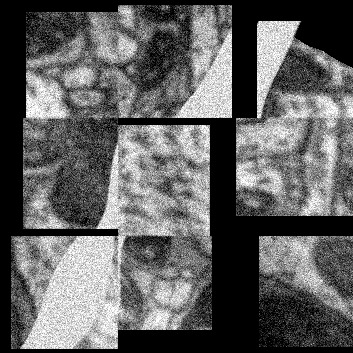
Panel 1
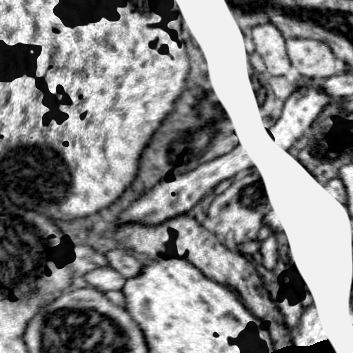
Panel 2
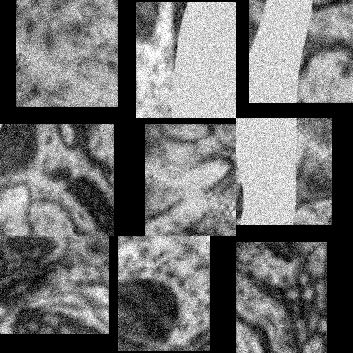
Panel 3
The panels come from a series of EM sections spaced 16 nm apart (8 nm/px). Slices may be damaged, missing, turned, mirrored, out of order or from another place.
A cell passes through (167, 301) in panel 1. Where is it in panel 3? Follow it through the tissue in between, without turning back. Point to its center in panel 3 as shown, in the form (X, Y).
(12, 208)

